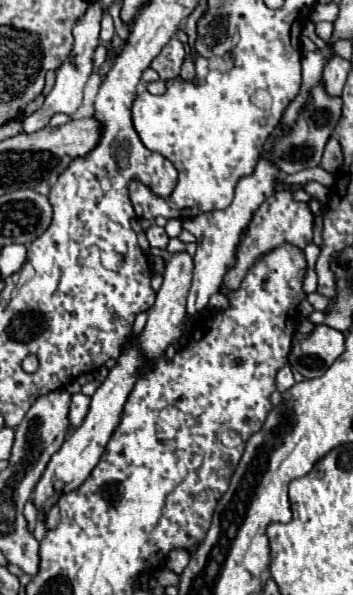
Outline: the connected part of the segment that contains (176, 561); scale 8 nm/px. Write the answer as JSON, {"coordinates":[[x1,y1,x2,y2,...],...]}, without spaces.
{"coordinates":[[173,548,169,554,167,554,167,568,175,574,183,574,183,570,187,568,189,564,189,550,183,550,183,548]]}

